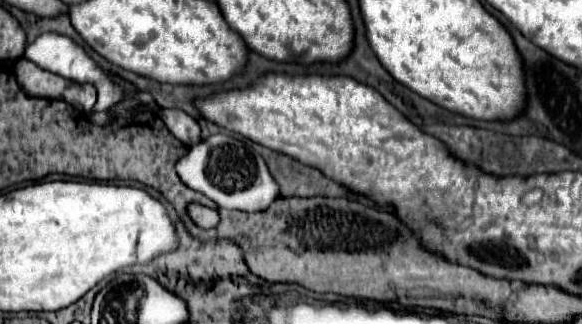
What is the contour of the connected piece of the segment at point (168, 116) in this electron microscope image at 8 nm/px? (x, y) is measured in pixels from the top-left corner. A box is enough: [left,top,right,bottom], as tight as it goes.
[159,109,201,145]

